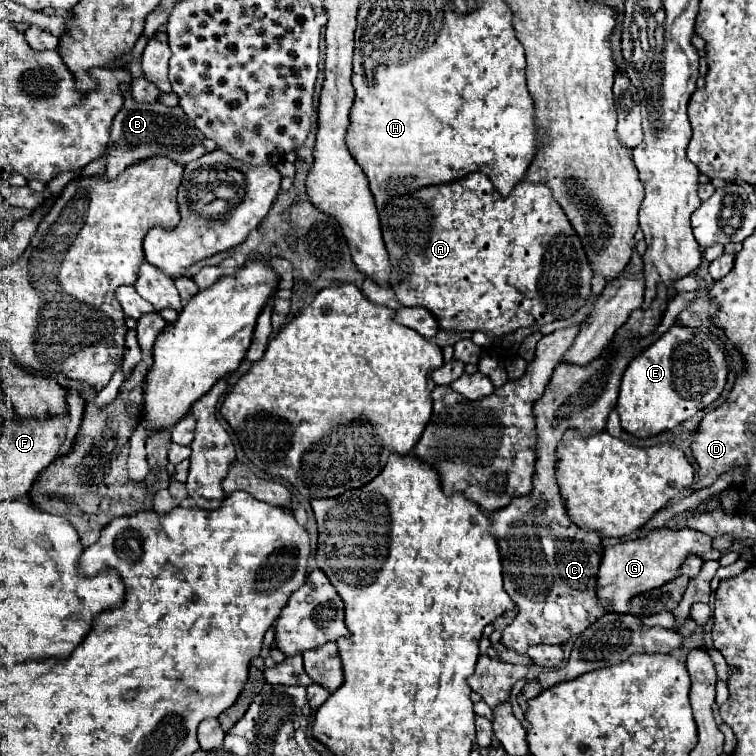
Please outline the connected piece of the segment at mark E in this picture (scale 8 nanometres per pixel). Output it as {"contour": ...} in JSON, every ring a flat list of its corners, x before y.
{"contour":[[673,325,625,369,615,407,621,427,639,439,669,431,709,407,721,395,725,381,727,361,719,345,697,329]]}

